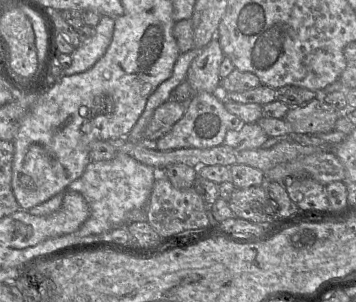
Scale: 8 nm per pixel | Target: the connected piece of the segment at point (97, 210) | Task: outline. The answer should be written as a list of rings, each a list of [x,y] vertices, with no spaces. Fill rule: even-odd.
[[[121,152],[112,160],[91,161],[82,176],[68,187],[82,194],[90,209],[89,218],[73,233],[79,237],[108,234],[115,228],[147,221],[147,203],[159,174],[156,168]]]

